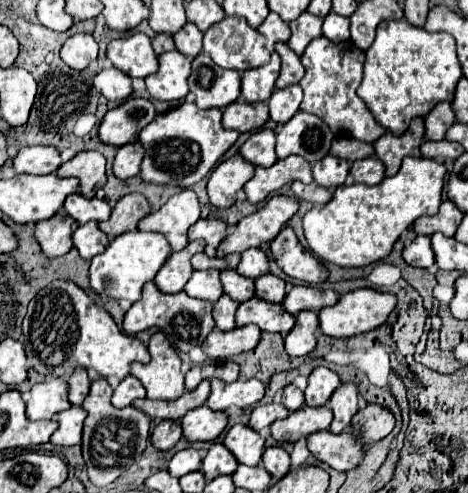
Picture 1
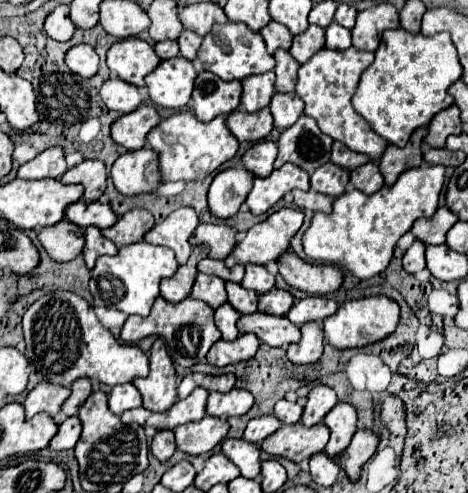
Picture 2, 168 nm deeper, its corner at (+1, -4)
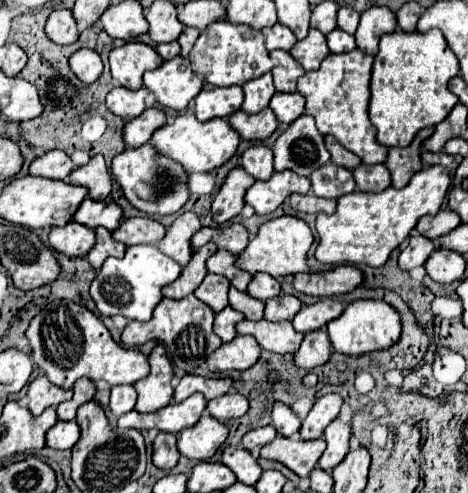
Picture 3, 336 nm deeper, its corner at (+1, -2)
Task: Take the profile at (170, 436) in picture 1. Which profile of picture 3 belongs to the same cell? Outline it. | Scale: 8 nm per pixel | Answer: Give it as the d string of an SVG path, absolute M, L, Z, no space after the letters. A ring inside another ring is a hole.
M159 433L153 441L153 465L159 469L173 469L179 461L177 439L173 433Z

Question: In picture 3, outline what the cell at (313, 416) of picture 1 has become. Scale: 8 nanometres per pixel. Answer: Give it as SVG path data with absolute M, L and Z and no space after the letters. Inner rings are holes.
M281 437L265 449L261 449L263 459L279 461L299 477L309 477L309 473L315 469L321 453L325 451L325 441L315 439L315 441L301 441L299 437Z

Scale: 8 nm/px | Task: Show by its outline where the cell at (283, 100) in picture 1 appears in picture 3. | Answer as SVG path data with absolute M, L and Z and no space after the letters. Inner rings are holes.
M275 93L269 107L277 115L281 123L293 123L297 117L303 115L305 99L301 93Z

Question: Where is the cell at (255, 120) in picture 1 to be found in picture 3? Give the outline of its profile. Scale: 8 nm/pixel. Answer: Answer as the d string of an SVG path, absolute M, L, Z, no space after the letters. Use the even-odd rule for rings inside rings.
M269 107L257 115L237 111L229 117L229 123L245 141L265 141L277 129L277 117Z

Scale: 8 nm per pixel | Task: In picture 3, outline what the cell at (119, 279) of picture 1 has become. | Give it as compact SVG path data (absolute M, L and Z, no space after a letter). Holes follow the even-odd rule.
M133 245L127 249L123 259L109 257L97 277L91 283L91 297L97 305L97 311L105 317L123 315L129 321L149 321L153 309L163 299L161 289L173 283L181 275L181 265L167 257L155 245Z

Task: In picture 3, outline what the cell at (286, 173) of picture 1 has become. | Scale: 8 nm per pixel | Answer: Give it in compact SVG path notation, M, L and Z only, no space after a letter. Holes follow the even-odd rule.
M283 171L283 173L273 173L271 179L267 181L255 181L247 193L245 193L245 203L249 203L257 215L267 215L273 213L289 195L301 193L307 195L311 189L311 181L305 177L299 177L297 173Z

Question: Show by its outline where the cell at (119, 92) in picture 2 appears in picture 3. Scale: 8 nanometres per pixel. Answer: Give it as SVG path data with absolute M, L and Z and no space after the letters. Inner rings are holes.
M115 87L109 95L107 95L107 107L111 113L123 117L123 119L133 119L139 113L145 111L145 97L147 97L147 89L139 89L139 91L131 91L125 87Z

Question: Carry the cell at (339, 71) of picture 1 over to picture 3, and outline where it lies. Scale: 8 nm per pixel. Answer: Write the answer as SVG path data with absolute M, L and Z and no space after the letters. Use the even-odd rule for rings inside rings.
M353 49L341 55L327 55L317 71L309 71L297 81L297 91L305 97L305 113L317 123L323 135L333 135L345 149L353 151L365 165L385 163L387 147L375 141L375 129L369 123L369 81L371 81L373 57L361 49Z

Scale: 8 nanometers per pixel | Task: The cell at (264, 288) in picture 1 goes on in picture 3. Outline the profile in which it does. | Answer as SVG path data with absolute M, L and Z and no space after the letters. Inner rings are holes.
M277 295L265 303L265 319L269 321L285 321L293 319L301 309L301 301L293 295Z

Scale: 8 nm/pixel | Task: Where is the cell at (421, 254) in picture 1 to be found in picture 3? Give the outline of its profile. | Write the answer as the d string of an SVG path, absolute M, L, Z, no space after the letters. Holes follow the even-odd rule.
M411 235L409 245L399 253L399 267L405 271L419 267L427 261L427 257L433 251L435 251L435 245L431 239L425 239L423 235Z

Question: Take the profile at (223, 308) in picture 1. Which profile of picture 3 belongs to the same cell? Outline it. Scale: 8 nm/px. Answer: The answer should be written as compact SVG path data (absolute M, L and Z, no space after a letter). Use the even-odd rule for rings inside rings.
M225 307L223 311L219 311L219 313L215 315L215 325L213 325L213 329L215 329L215 333L221 337L223 343L235 339L235 335L237 335L235 325L237 325L241 319L243 319L243 313L239 313L239 311L231 309L231 307Z

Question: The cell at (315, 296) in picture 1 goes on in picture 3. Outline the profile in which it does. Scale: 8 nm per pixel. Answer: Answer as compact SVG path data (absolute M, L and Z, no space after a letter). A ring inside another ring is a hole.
M321 299L313 305L301 307L301 311L293 317L293 327L301 333L323 329L329 321L343 313L343 305L337 299Z

